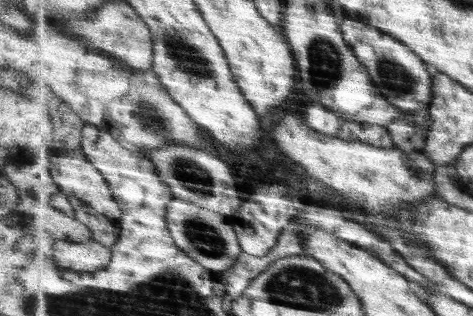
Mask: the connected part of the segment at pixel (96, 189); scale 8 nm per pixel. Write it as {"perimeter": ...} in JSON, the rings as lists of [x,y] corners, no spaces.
{"perimeter":[[[84,151],[62,154],[54,153],[47,163],[63,192],[70,198],[82,198],[107,218],[120,220],[122,208],[112,194],[109,180],[86,158],[87,154]]]}

